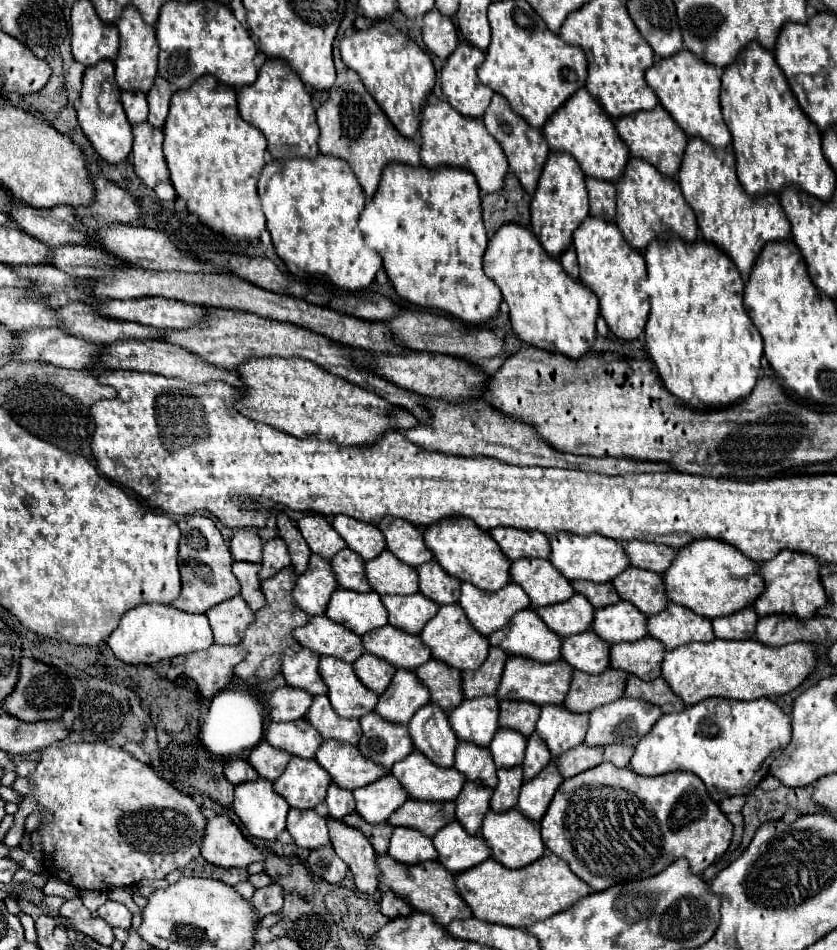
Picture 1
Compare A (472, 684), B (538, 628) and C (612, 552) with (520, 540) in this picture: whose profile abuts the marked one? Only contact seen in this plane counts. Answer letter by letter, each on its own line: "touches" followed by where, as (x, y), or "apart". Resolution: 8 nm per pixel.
A: apart
B: apart
C: touches (550, 547)

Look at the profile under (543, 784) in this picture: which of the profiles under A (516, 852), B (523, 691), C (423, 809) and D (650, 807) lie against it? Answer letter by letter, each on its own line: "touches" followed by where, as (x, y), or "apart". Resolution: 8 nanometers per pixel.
A: touches (525, 815)
B: apart
C: apart
D: touches (551, 799)

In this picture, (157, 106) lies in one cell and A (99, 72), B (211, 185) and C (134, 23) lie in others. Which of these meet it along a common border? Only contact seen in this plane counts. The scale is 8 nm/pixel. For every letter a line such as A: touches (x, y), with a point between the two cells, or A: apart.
A: apart
B: touches (168, 108)
C: touches (152, 83)

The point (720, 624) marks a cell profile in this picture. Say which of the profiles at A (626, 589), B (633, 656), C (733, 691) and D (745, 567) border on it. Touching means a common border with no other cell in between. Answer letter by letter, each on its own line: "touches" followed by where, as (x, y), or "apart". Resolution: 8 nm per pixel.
A: apart
B: apart
C: touches (735, 639)
D: touches (732, 613)

